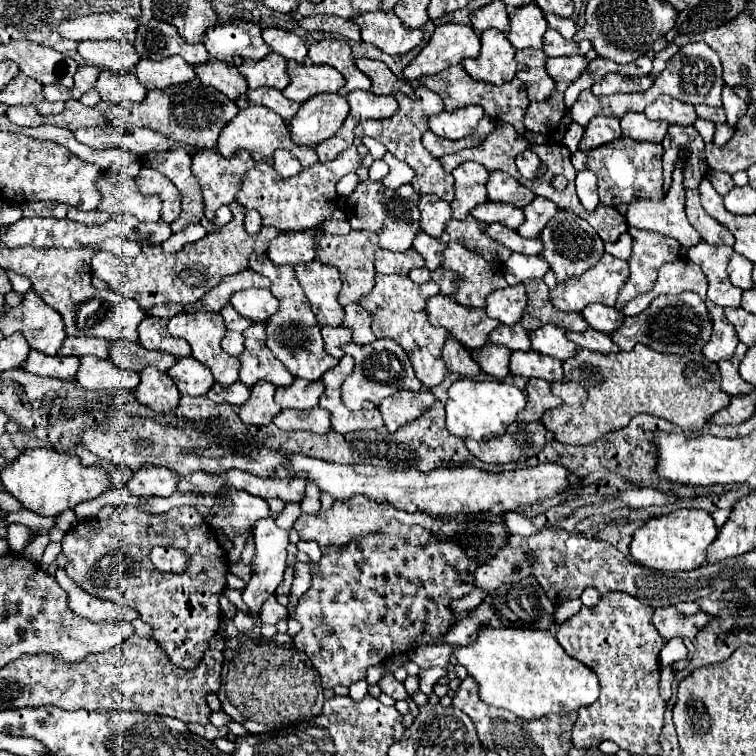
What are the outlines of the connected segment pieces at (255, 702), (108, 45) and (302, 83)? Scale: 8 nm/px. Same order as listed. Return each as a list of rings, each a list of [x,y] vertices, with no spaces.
[[[266,638],[240,640],[240,648],[224,650],[222,684],[216,696],[220,710],[242,724],[250,734],[296,724],[300,722],[300,714],[316,716],[324,704],[320,678],[304,652],[292,644],[276,644]]]
[[[84,40],[78,42],[78,52],[88,64],[112,72],[130,72],[140,60],[128,40]]]
[[[288,62],[290,84],[282,90],[288,100],[306,102],[310,96],[322,92],[338,92],[344,86],[344,76],[332,66]]]

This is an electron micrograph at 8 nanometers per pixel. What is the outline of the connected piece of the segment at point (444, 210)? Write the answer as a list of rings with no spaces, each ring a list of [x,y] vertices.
[[[424,195],[420,200],[420,212],[422,212],[422,220],[420,220],[420,228],[428,234],[428,236],[436,236],[440,238],[444,232],[446,222],[452,218],[452,210],[450,204],[444,202],[438,196]]]

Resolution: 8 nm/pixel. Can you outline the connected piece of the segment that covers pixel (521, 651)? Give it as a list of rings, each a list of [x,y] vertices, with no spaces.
[[[484,628],[474,644],[456,648],[454,656],[478,682],[480,698],[486,704],[510,710],[522,720],[568,714],[594,704],[600,696],[598,676],[582,662],[570,658],[550,630]]]

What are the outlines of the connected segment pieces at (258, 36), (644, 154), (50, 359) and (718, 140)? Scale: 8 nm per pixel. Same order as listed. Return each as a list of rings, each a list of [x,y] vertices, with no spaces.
[[[232,20],[228,24],[216,24],[204,34],[204,46],[216,60],[230,62],[234,56],[262,60],[270,50],[262,40],[262,30],[254,22]]]
[[[618,138],[618,140],[612,140],[612,144],[604,144],[600,148],[594,148],[594,150],[588,150],[588,152],[582,152],[578,150],[576,154],[572,154],[572,164],[577,171],[591,170],[598,176],[598,190],[600,190],[600,200],[602,204],[606,206],[618,206],[618,204],[630,204],[632,200],[636,198],[656,198],[656,200],[662,200],[664,194],[660,192],[662,188],[662,144],[654,144],[654,142],[636,142],[636,140],[630,140],[630,138]]]
[[[30,350],[30,356],[24,368],[38,376],[74,378],[78,372],[78,364],[80,364],[78,356],[46,356],[42,352]]]
[[[717,123],[713,143],[720,147],[724,145],[734,134],[734,128],[727,123]]]

